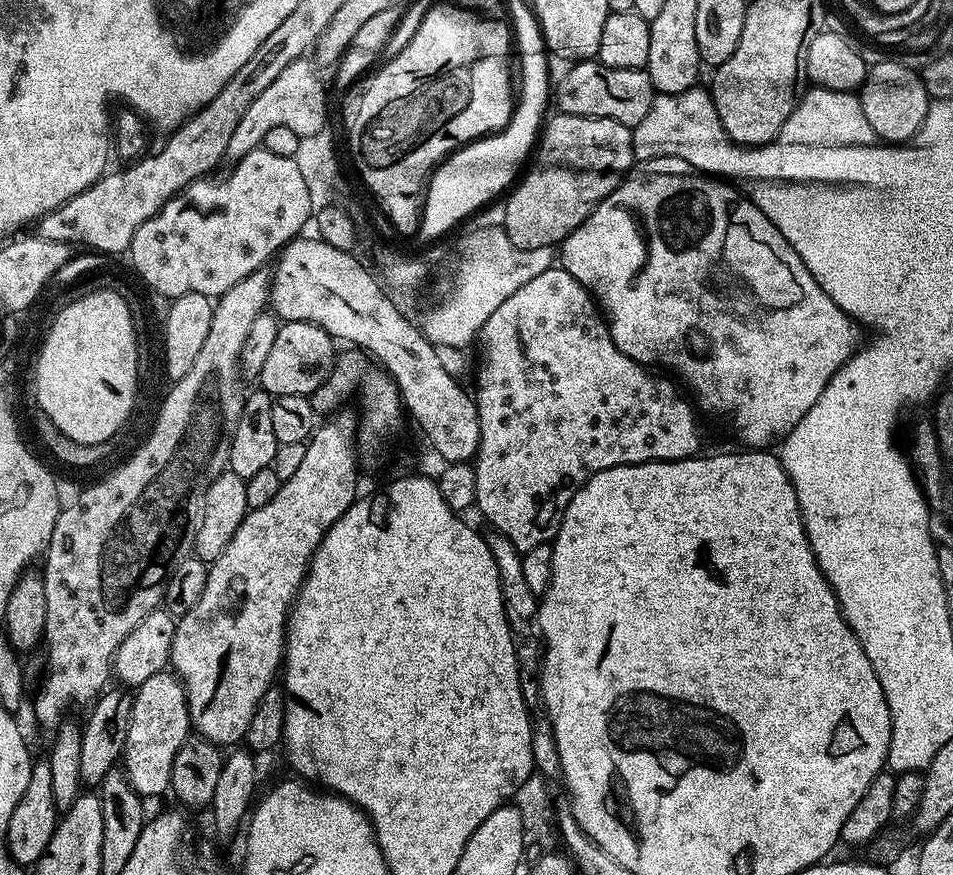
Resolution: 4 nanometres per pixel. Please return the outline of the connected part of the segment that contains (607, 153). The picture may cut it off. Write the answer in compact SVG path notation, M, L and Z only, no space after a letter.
M556 114L556 117L550 120L543 125L542 135L538 140L538 151L535 153L537 168L523 173L524 181L522 176L519 183L507 193L508 201L504 204L502 227L514 246L521 247L523 250L563 244L564 239L575 228L582 226L584 219L620 185L620 181L634 164L632 129L622 122L605 116L565 116L563 114Z

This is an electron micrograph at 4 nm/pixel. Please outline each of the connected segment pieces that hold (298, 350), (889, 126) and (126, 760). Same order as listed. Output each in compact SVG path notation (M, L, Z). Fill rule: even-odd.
M308 321L281 323L278 338L266 358L258 377L259 387L273 398L286 394L311 397L324 385L336 364L338 344L322 326Z
M880 60L868 69L868 76L858 89L862 102L862 114L874 130L874 134L889 144L902 144L912 139L928 113L929 98L920 80L920 72L911 72L896 60Z
M165 670L154 674L154 678L146 678L146 682L135 689L122 767L128 775L130 786L134 786L140 797L160 796L169 791L174 754L178 754L180 747L188 741L191 728L192 719L188 713L184 684L175 672Z

